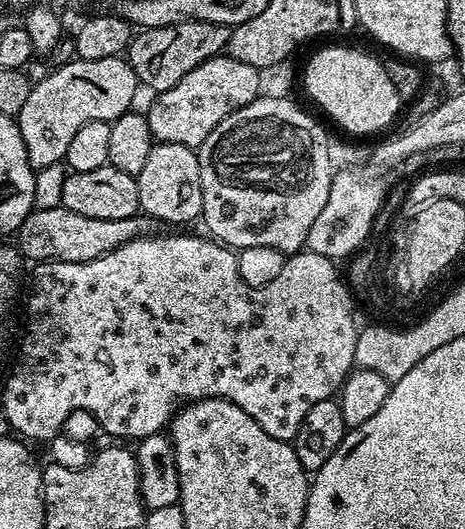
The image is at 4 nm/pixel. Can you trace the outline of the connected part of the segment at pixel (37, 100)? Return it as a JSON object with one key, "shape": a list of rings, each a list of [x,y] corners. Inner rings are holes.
{"shape":[[[125,56],[112,59],[92,59],[84,61],[73,59],[67,65],[59,67],[55,73],[47,77],[35,80],[30,86],[28,100],[24,107],[20,107],[17,115],[17,123],[20,127],[20,135],[24,139],[24,151],[28,151],[28,163],[35,171],[47,168],[49,165],[59,163],[65,158],[68,147],[72,144],[73,137],[84,123],[93,121],[114,121],[120,115],[131,112],[134,96],[140,90],[140,82],[136,71],[130,66]]]}

